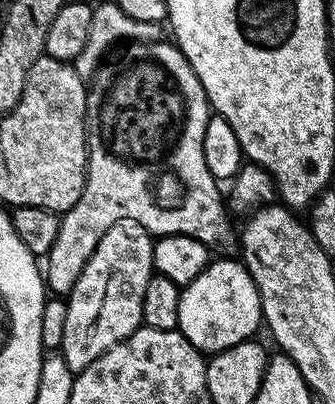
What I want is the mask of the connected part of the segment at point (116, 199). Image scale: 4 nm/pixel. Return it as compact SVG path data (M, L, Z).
M132 41L124 46L127 47L120 54L112 53L94 71L95 83L90 83L87 92L90 114L85 188L81 200L60 217L59 235L45 256L45 286L55 296L70 295L101 236L122 218L141 224L153 236L193 236L212 251L227 250L237 242L237 230L231 227L233 218L225 205L224 195L223 198L219 195L216 178L205 168L205 124L213 111L201 80L197 80L197 72L193 72L189 60L170 41Z

